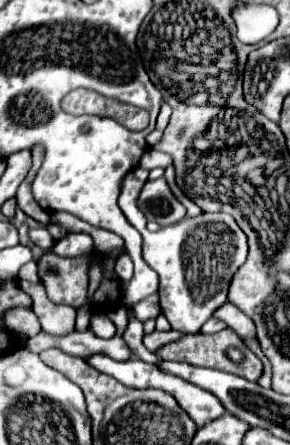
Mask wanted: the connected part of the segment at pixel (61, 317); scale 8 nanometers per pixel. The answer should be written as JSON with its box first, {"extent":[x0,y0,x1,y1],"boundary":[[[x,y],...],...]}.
{"extent":[18,280,77,334],"boundary":[[[24,280],[18,282],[20,288],[32,299],[32,308],[39,316],[39,322],[45,332],[49,334],[69,334],[75,328],[75,314],[77,310],[67,304],[55,304],[47,298],[45,288],[41,281],[30,283]]]}

